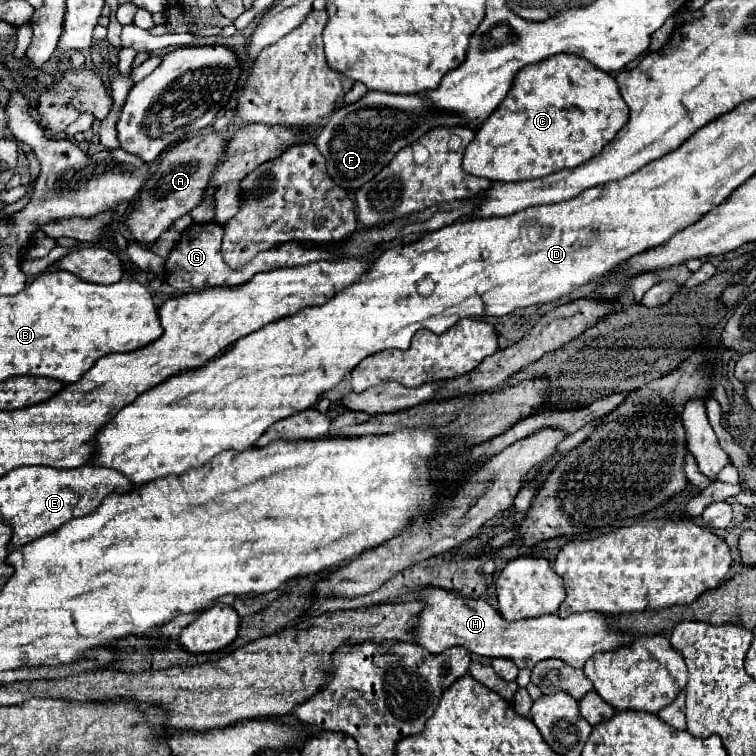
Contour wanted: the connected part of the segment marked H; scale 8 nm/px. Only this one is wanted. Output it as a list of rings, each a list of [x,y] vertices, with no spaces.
[[[425,585],[425,589],[417,589],[413,595],[421,603],[425,603],[425,607],[417,615],[411,635],[415,643],[429,653],[443,653],[449,647],[461,645],[469,649],[469,653],[477,653],[483,657],[513,659],[519,669],[533,669],[539,661],[551,657],[561,659],[571,667],[583,667],[595,651],[617,649],[619,645],[627,645],[631,641],[609,629],[601,613],[577,613],[563,619],[559,615],[541,615],[509,623],[487,601],[471,599],[457,591]]]

